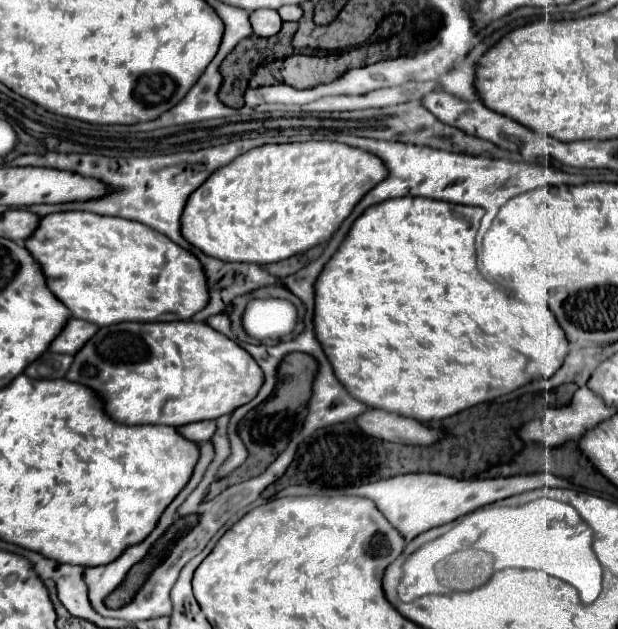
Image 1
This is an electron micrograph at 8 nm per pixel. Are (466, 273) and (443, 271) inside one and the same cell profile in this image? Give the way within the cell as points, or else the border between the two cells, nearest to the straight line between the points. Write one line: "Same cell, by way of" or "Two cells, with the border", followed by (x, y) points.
Same cell, by way of (454, 279)

